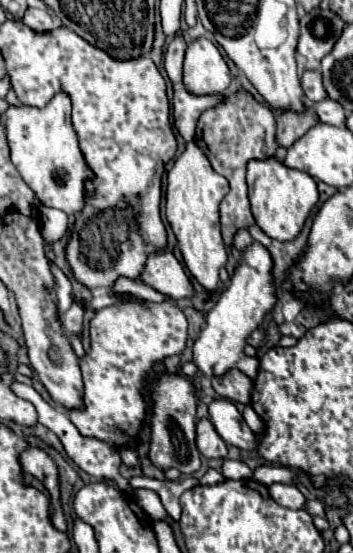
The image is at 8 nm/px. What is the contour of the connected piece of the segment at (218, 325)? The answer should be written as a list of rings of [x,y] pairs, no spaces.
[[[251,244],[243,256],[241,266],[237,266],[235,276],[231,278],[229,288],[221,294],[217,304],[209,310],[205,318],[205,326],[201,328],[195,344],[193,344],[193,360],[203,376],[225,376],[231,368],[239,368],[249,374],[249,378],[257,376],[259,362],[257,358],[249,358],[245,354],[245,344],[251,332],[263,322],[265,314],[275,304],[275,286],[271,280],[271,256],[261,244]]]

